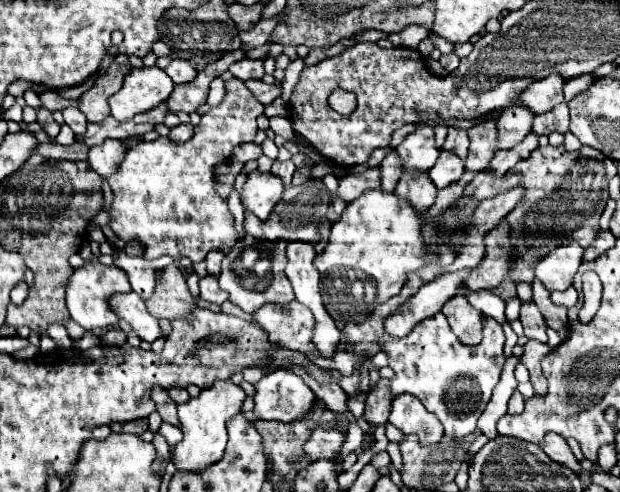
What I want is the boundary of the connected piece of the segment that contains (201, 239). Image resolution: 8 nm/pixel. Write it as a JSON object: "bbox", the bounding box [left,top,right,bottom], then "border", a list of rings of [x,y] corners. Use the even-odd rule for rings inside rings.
{"bbox":[107,80,263,262],"border":[[[241,80],[225,82],[223,102],[201,116],[200,123],[194,128],[194,136],[189,142],[177,144],[161,136],[155,142],[137,142],[125,154],[125,160],[119,164],[117,172],[107,178],[113,190],[111,202],[111,220],[109,226],[117,238],[129,242],[139,240],[145,246],[143,258],[155,260],[159,256],[171,256],[181,260],[187,256],[191,262],[201,262],[207,252],[219,250],[227,254],[233,244],[239,242],[239,232],[235,230],[233,214],[227,208],[227,202],[215,192],[213,168],[229,160],[231,150],[243,142],[251,142],[257,134],[257,118],[263,114],[263,104],[245,88]]]}

